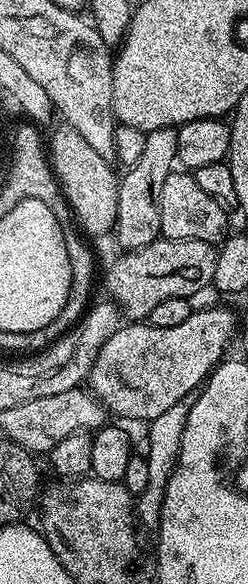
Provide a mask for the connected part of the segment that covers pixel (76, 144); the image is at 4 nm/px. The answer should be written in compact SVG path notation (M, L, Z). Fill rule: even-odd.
M66 125L49 135L49 162L55 178L59 180L59 189L71 206L71 214L77 220L78 226L88 236L110 236L117 221L117 193L119 192L120 176L115 175L112 164L96 153L85 142L85 137L77 133L77 129ZM91 234L91 235L90 235Z

